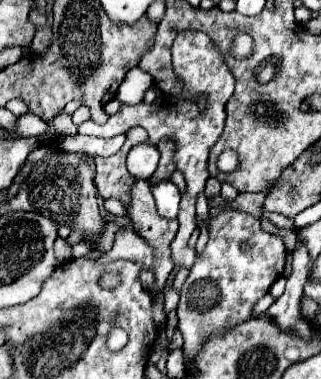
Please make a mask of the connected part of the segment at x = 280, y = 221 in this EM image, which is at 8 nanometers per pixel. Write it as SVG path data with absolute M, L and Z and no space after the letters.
M262 207L261 219L273 223L280 230L285 229L285 228L290 228L290 229L295 230L292 219L286 218L281 214L276 214L276 213L268 214L264 211L264 207Z

